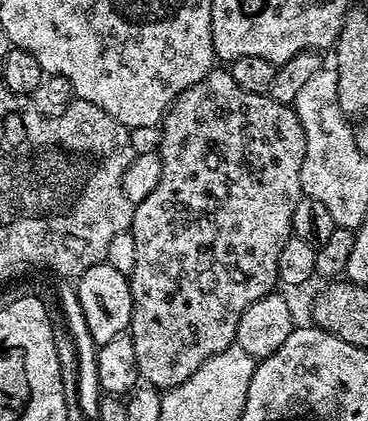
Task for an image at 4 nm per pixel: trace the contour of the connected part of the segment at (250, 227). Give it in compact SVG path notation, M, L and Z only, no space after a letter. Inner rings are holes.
M226 68L210 70L204 80L196 80L192 88L184 91L166 111L166 116L160 123L161 130L162 139L158 142L158 154L162 157L162 171L158 174L158 183L143 196L142 203L139 201L135 205L128 231L128 238L134 241L134 267L128 270L134 301L128 333L136 348L139 379L145 385L165 392L184 384L184 380L188 380L188 376L192 376L192 372L199 370L205 362L212 360L212 356L235 345L234 337L242 313L279 285L280 248L284 248L284 244L292 236L292 212L296 212L296 204L304 197L300 184L300 168L304 164L306 141L304 128L293 105L278 102L269 94L244 92L244 88L240 88L240 84L232 80L229 69Z

